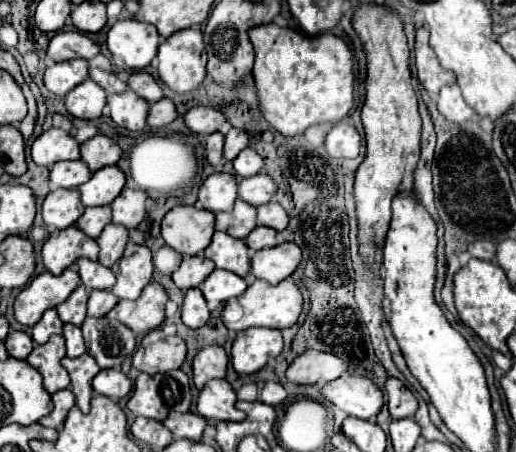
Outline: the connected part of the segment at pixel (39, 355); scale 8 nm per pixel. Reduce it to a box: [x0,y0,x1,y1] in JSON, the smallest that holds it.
[26,336,70,394]

